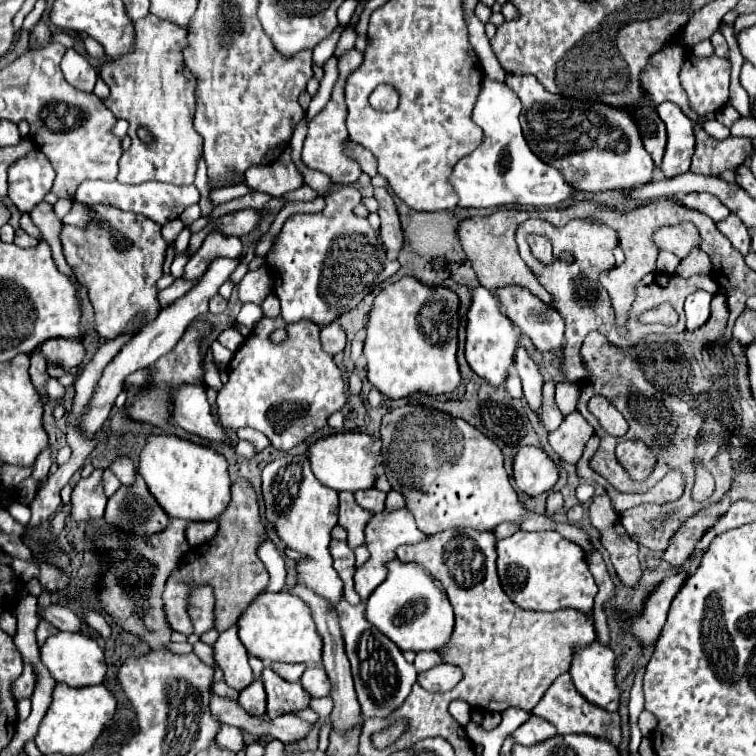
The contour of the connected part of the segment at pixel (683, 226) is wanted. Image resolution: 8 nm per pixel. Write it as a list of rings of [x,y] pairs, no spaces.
[[[679,223],[673,227],[659,227],[653,233],[653,241],[659,249],[685,257],[693,247],[699,245],[699,233],[693,223]]]

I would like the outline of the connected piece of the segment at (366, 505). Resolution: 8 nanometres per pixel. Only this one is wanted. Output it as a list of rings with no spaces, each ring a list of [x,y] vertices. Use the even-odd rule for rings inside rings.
[[[371,487],[371,489],[361,489],[361,491],[355,491],[355,501],[361,505],[364,509],[373,511],[373,513],[380,513],[383,511],[383,503],[385,503],[385,493]]]

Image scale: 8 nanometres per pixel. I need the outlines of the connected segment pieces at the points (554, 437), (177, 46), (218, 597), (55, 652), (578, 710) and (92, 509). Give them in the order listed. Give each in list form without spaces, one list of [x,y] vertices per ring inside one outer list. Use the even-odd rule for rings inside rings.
[[[575,411],[565,417],[557,431],[549,435],[549,445],[565,463],[577,463],[585,441],[593,435],[593,427]]]
[[[145,17],[135,23],[135,43],[133,51],[129,55],[123,55],[121,59],[109,59],[101,65],[101,79],[109,85],[111,95],[105,99],[105,105],[113,111],[115,117],[121,117],[129,121],[129,135],[133,139],[131,147],[123,153],[123,159],[119,161],[119,177],[121,183],[143,183],[143,181],[163,181],[173,185],[193,185],[197,163],[201,159],[201,137],[193,129],[193,113],[195,113],[195,77],[189,69],[185,69],[181,49],[187,45],[185,29],[177,27],[175,23],[157,19],[157,17]],[[147,129],[153,137],[151,143],[145,143],[137,131]]]
[[[239,479],[231,487],[229,507],[219,517],[217,535],[211,541],[191,547],[183,557],[183,561],[179,563],[179,567],[167,579],[167,585],[163,591],[163,603],[165,603],[169,625],[179,633],[185,633],[185,635],[193,633],[193,625],[185,611],[185,597],[191,589],[191,583],[193,585],[209,583],[215,589],[215,629],[219,633],[229,629],[229,625],[235,625],[239,619],[239,613],[249,605],[249,599],[265,591],[265,587],[269,585],[269,571],[255,553],[257,543],[263,541],[265,537],[267,535],[259,519],[257,495],[245,479]]]
[[[57,633],[45,641],[41,647],[41,663],[49,669],[55,681],[67,683],[69,687],[87,687],[97,685],[105,679],[105,657],[103,649],[97,645],[97,641],[85,633]]]
[[[567,673],[559,675],[551,683],[551,687],[545,691],[541,701],[533,709],[533,713],[543,717],[543,719],[547,719],[549,723],[553,723],[557,733],[587,733],[587,735],[609,739],[615,747],[621,743],[619,715],[617,713],[609,713],[603,707],[597,707],[595,703],[589,703],[583,695],[579,695],[579,691],[575,689],[575,685],[571,683],[571,677]]]
[[[95,469],[89,479],[81,479],[71,493],[71,521],[87,523],[101,521],[107,497],[101,487],[101,471]]]

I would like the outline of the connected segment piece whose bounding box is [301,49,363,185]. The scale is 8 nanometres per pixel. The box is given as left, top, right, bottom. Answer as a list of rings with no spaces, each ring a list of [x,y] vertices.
[[[351,49],[347,51],[345,55],[337,57],[337,69],[339,69],[339,79],[335,81],[335,87],[333,87],[333,93],[331,93],[331,99],[329,103],[323,107],[323,111],[309,123],[309,131],[307,131],[307,137],[305,137],[305,145],[303,145],[303,153],[301,153],[301,159],[307,167],[311,169],[317,169],[321,173],[327,173],[335,183],[341,183],[341,185],[349,185],[349,183],[355,183],[361,175],[361,167],[351,161],[345,151],[343,151],[343,141],[349,137],[347,135],[347,127],[345,127],[345,119],[347,119],[347,105],[345,105],[345,97],[343,97],[343,87],[345,87],[345,79],[347,75],[357,67],[361,65],[363,61],[363,53],[357,51],[357,49]]]

